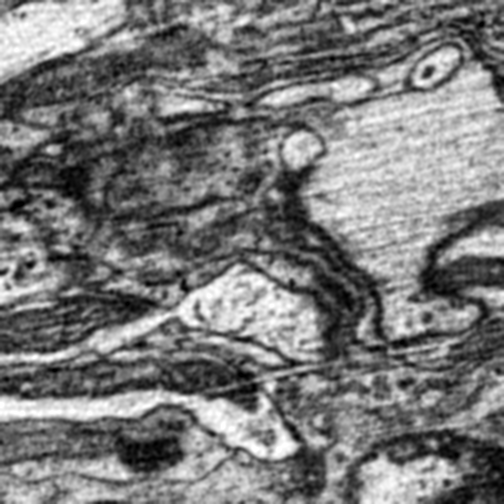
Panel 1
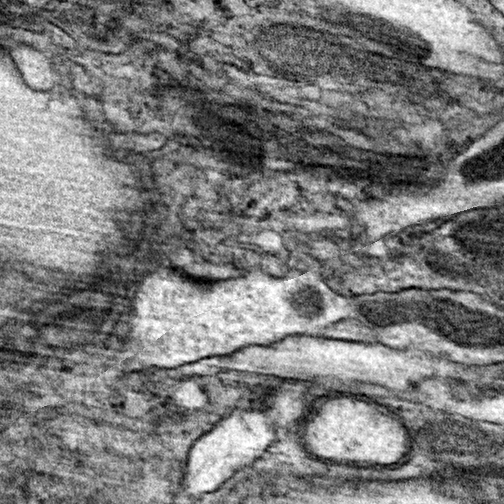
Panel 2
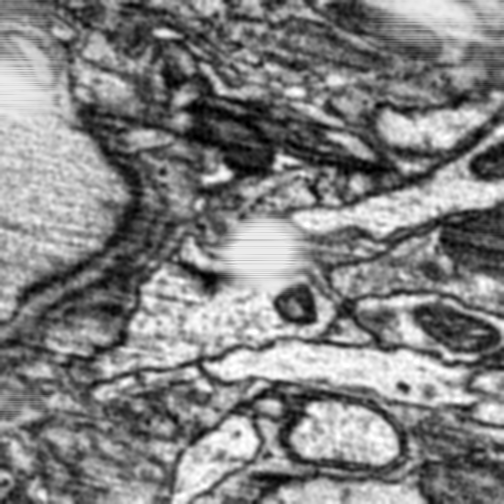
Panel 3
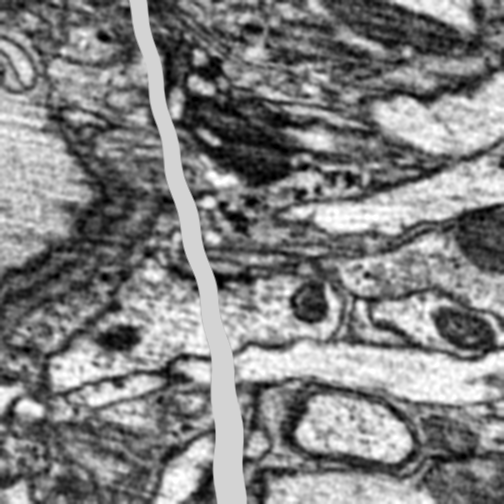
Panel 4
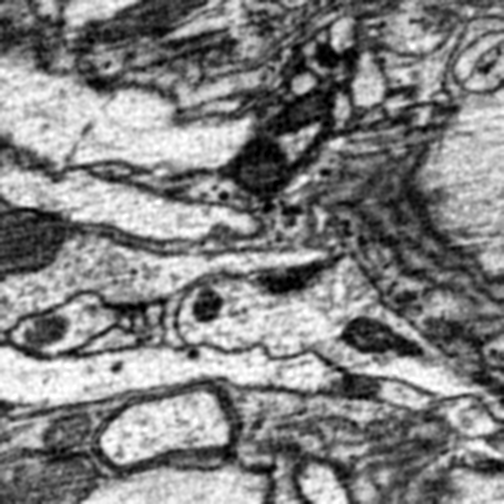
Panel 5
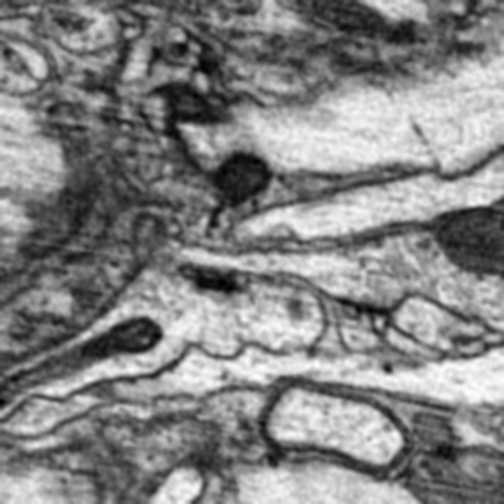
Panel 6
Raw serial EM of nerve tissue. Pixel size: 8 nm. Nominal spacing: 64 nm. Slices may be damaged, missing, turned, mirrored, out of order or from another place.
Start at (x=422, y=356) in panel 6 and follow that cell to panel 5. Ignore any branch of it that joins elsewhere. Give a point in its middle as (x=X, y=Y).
(x=114, y=340)

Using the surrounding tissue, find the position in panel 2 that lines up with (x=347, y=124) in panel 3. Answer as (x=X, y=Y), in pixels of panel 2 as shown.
(x=338, y=128)

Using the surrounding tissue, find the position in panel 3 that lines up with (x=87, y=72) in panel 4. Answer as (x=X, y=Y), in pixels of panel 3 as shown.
(x=100, y=70)

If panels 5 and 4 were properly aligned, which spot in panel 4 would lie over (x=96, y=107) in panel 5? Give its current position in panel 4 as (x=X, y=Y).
(x=431, y=103)

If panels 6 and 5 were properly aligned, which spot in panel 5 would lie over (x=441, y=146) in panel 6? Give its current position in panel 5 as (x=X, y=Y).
(x=62, y=146)

